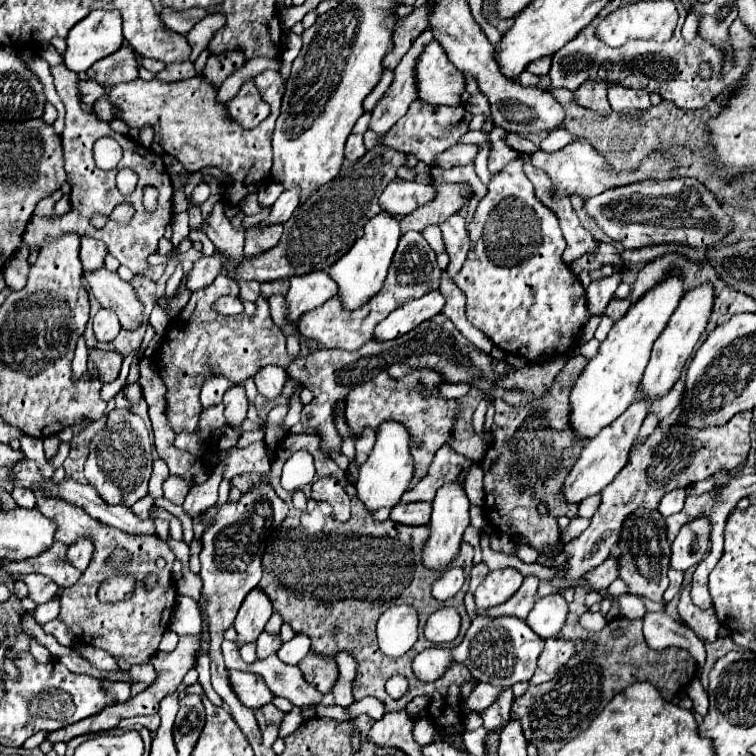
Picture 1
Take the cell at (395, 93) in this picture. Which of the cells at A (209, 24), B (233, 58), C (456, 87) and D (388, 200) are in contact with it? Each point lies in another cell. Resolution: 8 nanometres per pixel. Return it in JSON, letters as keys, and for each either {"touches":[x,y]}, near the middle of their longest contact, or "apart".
{"A":"apart","B":"apart","C":{"touches":[415,66]},"D":"apart"}

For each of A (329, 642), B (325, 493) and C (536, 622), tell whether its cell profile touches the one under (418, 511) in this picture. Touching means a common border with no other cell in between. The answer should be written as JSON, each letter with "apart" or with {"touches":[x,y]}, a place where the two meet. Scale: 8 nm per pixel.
{"A":{"touches":[406,524]},"B":"apart","C":"apart"}

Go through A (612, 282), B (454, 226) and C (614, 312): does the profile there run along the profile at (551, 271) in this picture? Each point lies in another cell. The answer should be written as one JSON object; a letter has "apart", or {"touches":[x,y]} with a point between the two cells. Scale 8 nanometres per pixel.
{"A":{"touches":[586,301]},"B":{"touches":[467,253]},"C":"apart"}

